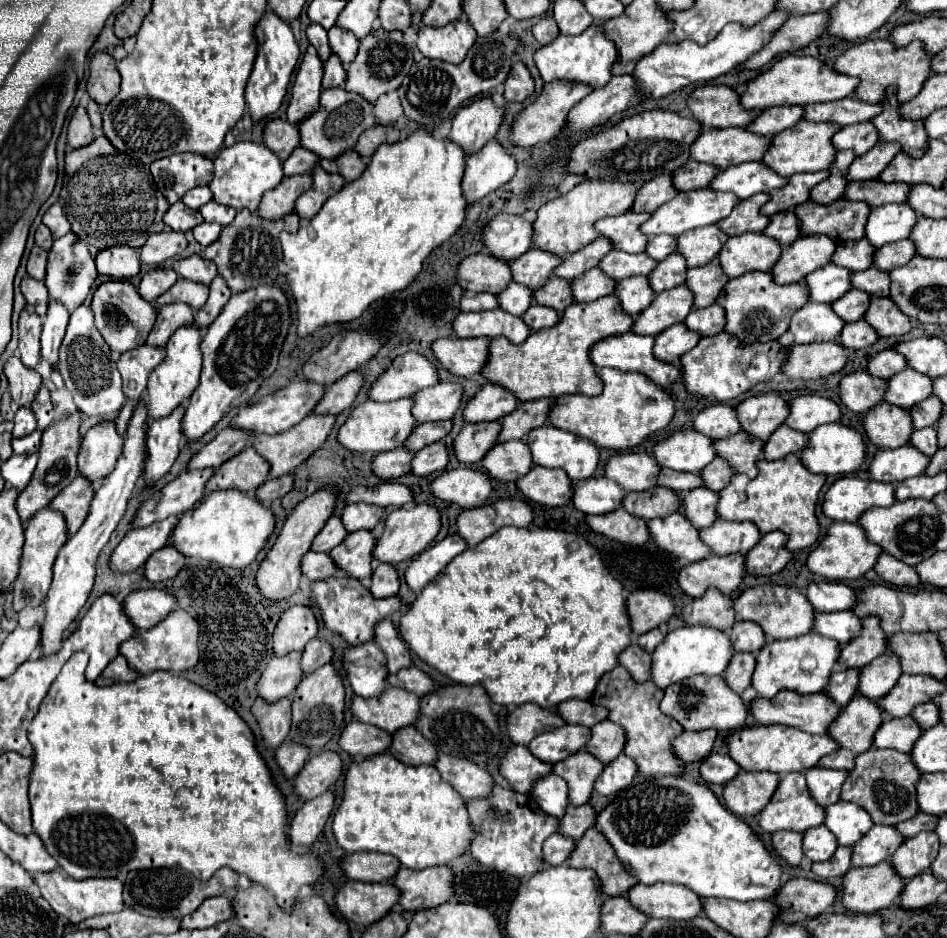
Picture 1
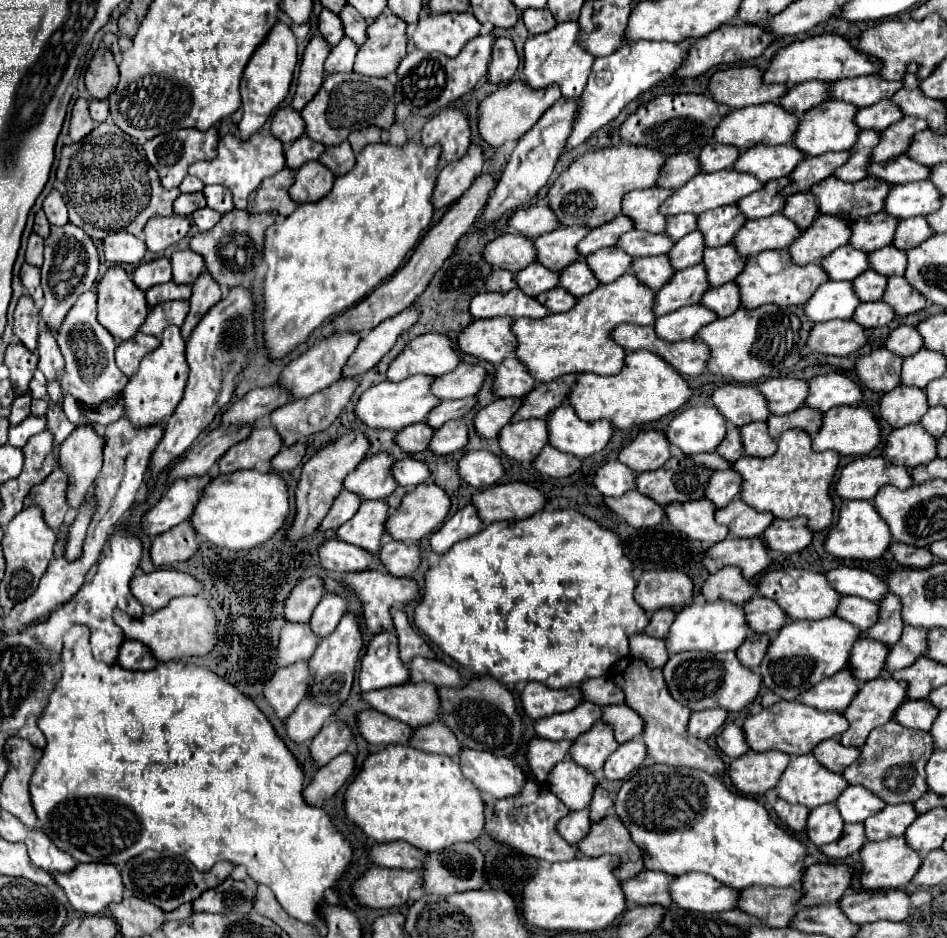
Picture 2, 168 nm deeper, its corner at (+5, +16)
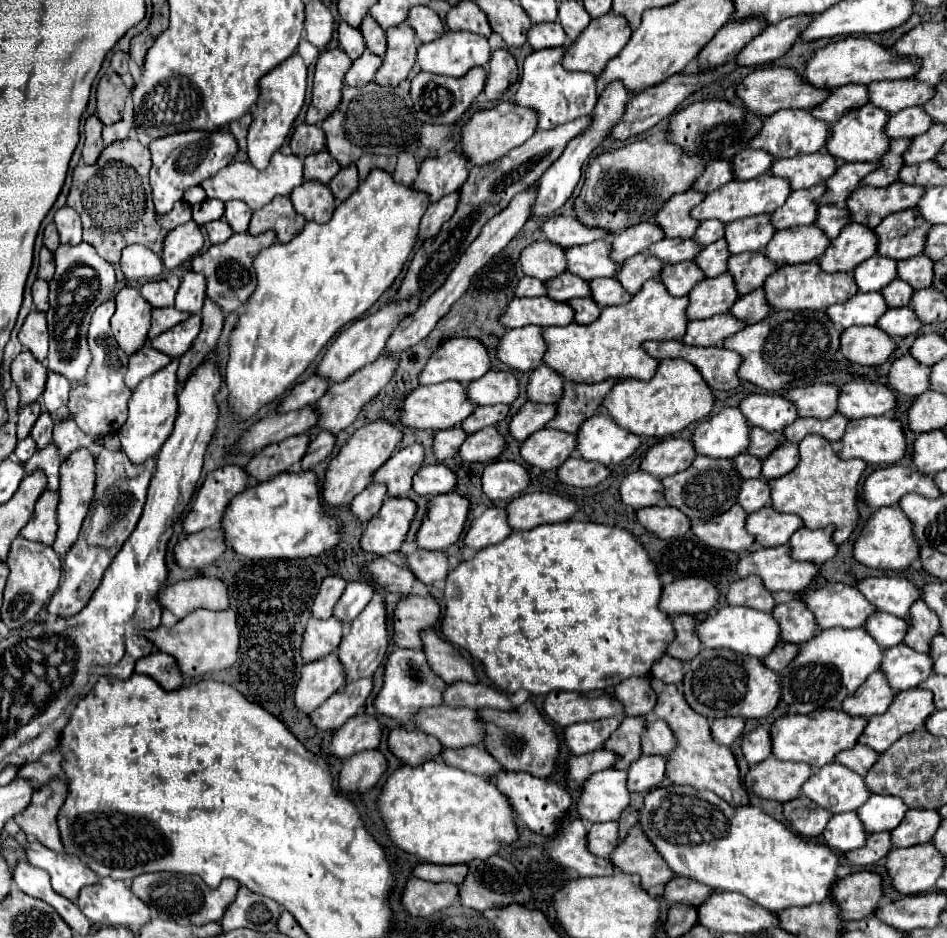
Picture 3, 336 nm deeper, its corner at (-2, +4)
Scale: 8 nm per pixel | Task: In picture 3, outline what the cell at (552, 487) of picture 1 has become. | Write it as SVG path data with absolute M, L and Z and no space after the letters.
M571 456L559 470L557 476L561 482L577 488L591 488L601 484L607 476L611 476L611 470L599 462L587 462L583 458Z

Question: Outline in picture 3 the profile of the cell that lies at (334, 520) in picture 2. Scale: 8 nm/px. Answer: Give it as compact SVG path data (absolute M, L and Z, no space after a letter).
M371 484L361 494L355 496L355 500L351 502L351 510L365 524L379 512L385 496L387 496L387 486L385 484Z

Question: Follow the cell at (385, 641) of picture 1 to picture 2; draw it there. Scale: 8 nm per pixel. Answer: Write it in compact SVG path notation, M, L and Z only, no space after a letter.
M392 608L392 620L394 620L394 630L398 634L398 650L400 650L400 660L408 662L410 658L424 656L424 658L434 658L432 648L428 646L426 638L416 632L416 628L408 622L408 616L402 610Z

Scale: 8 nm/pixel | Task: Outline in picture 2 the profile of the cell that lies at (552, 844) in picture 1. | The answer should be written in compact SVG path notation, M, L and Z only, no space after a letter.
M588 810L570 812L568 816L564 816L564 818L556 824L556 832L558 832L568 844L578 844L578 840L588 834L588 828L590 828Z

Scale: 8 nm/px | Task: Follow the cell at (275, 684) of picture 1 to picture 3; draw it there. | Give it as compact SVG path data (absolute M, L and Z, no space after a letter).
M335 616L327 620L311 618L307 624L307 632L303 636L303 660L313 662L321 656L331 654L339 648L343 636L343 622Z

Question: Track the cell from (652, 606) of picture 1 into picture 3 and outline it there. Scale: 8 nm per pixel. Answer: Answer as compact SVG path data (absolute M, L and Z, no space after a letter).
M683 578L667 584L661 610L667 614L703 614L719 602L719 588L705 578Z

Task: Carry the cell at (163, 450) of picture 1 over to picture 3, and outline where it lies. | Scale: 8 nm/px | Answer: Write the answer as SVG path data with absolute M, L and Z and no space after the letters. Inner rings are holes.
M103 448L95 460L95 496L93 496L93 506L87 518L83 520L81 532L77 542L71 546L71 550L63 556L63 582L57 590L57 594L51 598L47 612L51 616L61 616L69 618L77 612L83 610L83 606L89 602L91 594L97 590L101 584L101 578L125 540L131 536L135 530L143 506L145 506L145 496L149 488L149 480L155 470L155 460L149 458L141 466L135 466L123 456L123 452L111 452ZM121 464L125 468L123 474L115 470L115 466Z

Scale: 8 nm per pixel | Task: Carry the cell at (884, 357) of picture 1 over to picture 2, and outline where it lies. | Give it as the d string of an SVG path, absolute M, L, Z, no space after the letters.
M898 326L896 330L892 330L886 336L884 348L898 354L898 356L902 356L902 358L906 358L906 356L910 356L910 354L914 354L922 348L922 338L914 328Z

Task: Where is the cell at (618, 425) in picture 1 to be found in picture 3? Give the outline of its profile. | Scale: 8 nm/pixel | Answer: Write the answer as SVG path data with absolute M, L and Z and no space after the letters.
M673 358L673 360L663 360L657 374L651 380L635 380L635 378L627 378L615 384L615 388L607 394L607 400L603 402L603 410L617 420L617 424L637 436L671 436L675 432L685 430L689 424L693 422L701 422L709 416L711 408L713 408L713 394L709 384L705 382L705 378L701 376L701 372L689 364L683 358Z

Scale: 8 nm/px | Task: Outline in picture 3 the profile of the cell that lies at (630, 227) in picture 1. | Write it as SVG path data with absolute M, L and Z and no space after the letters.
M689 190L671 198L655 216L655 222L665 228L667 238L693 238L699 222L691 218L691 208L695 208L705 198L703 192Z

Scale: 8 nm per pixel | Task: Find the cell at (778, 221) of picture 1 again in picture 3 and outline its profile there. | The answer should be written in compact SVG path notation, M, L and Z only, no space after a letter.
M821 206L819 208L819 220L815 222L819 228L827 232L829 238L837 238L839 232L851 222L851 214L847 206Z

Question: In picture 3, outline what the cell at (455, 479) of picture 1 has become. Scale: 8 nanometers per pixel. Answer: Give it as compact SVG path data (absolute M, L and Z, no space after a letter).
M499 460L485 468L481 482L491 500L511 500L529 486L529 472L517 462Z

